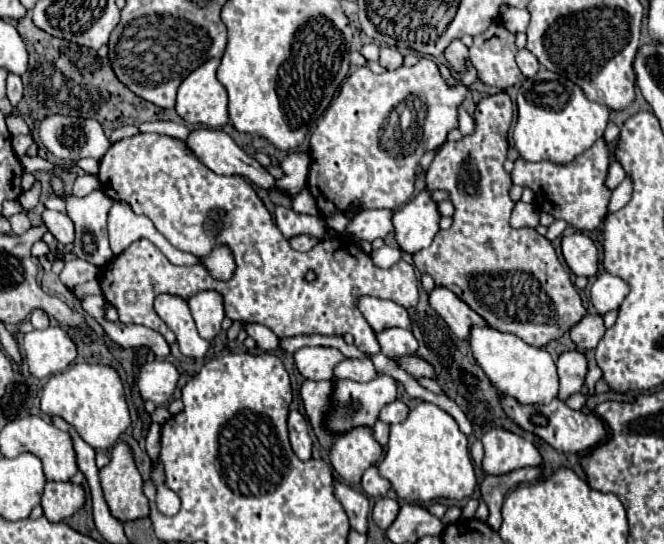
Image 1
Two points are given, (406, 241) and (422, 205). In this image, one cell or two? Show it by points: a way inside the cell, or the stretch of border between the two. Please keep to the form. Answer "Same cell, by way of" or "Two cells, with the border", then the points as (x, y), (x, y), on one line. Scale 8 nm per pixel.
Same cell, by way of (407, 241)

